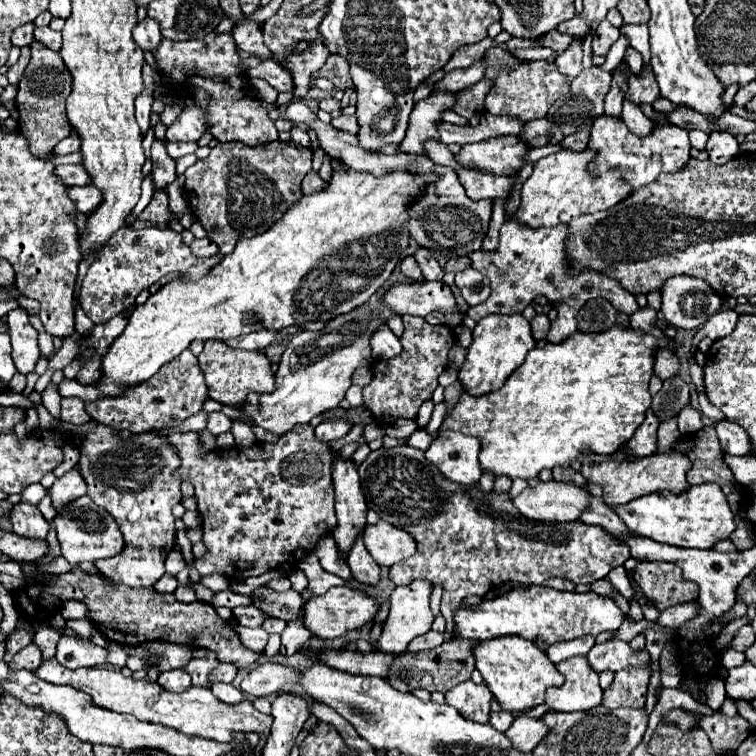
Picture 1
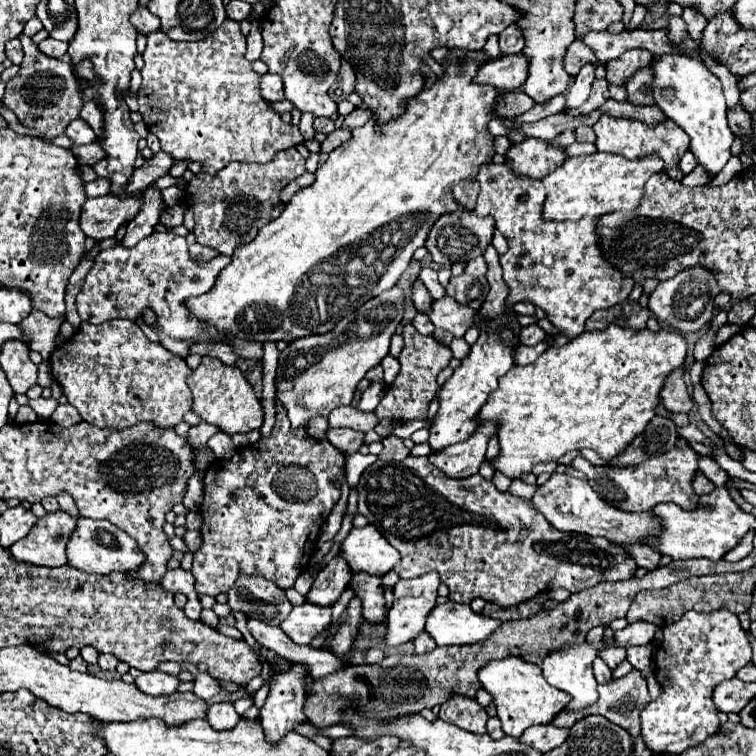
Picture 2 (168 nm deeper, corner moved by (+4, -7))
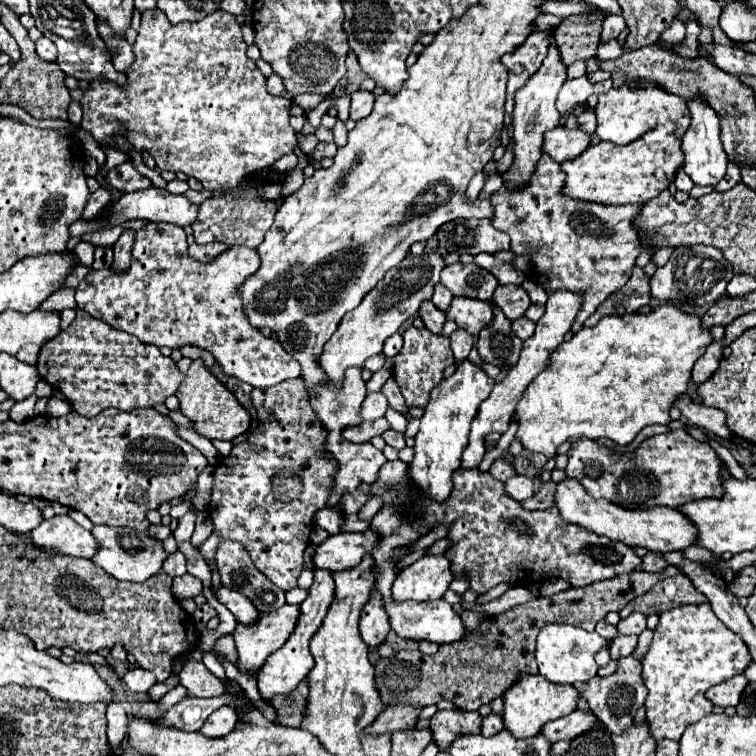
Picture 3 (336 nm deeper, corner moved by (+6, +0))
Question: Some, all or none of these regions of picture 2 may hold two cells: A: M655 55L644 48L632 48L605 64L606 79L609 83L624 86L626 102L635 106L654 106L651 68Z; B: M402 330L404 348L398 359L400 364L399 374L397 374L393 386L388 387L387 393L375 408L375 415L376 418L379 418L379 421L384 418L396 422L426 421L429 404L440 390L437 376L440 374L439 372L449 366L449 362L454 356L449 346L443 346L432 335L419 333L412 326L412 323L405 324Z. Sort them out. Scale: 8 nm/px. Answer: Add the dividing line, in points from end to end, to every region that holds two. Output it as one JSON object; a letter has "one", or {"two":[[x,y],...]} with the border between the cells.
{"A":{"two":[[650,64],[640,67],[624,85]]},"B":"one"}

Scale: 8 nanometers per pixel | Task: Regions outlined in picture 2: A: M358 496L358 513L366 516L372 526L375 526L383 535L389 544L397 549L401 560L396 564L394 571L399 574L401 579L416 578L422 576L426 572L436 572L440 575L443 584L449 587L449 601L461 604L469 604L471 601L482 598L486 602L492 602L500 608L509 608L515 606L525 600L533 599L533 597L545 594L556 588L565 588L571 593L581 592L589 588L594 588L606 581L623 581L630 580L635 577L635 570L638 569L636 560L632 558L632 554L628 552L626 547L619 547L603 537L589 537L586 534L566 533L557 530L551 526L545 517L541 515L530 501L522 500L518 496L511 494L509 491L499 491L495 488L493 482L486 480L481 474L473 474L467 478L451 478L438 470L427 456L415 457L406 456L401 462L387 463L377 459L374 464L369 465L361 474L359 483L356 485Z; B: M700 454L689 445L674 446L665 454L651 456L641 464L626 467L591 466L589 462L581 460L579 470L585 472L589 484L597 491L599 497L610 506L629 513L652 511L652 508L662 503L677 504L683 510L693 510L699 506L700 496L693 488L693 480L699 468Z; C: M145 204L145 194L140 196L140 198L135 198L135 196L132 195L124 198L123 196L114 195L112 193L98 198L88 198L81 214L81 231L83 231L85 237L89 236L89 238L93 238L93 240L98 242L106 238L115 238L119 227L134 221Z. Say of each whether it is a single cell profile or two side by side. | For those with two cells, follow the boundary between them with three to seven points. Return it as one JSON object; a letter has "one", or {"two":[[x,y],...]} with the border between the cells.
{"A":"one","B":"one","C":"one"}

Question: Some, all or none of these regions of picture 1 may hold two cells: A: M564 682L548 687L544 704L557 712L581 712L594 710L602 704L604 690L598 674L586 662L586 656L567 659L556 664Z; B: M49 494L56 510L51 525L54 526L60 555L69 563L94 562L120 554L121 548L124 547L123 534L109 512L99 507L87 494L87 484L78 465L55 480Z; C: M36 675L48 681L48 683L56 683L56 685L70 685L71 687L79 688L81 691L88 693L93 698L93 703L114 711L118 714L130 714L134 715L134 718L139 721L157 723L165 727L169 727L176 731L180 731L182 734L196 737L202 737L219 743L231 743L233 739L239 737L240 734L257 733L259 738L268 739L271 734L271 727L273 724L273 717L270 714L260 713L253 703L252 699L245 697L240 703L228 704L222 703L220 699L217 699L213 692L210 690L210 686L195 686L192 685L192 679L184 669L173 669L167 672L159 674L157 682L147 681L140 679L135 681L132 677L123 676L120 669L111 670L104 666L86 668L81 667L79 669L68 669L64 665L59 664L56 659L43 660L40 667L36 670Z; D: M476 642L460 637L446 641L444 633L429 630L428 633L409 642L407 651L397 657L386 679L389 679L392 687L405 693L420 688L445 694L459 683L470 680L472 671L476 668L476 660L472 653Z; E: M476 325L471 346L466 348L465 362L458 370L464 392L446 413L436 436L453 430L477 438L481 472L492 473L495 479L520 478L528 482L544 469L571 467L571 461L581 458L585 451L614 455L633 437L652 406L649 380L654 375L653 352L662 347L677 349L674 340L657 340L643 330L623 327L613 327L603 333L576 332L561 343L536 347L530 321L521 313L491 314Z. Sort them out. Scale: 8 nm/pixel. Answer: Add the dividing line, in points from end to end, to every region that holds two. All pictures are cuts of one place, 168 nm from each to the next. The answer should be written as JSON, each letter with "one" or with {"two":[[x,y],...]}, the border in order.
{"A":"one","B":{"two":[[86,494],[77,496],[56,512]]},"C":{"two":[[156,682],[166,690],[175,692],[184,691],[192,686]]},"D":{"two":[[444,639],[441,644],[433,648],[418,652],[407,651]]},"E":{"two":[[535,347],[525,355],[523,362],[499,388],[478,395],[468,391],[464,392]]}}

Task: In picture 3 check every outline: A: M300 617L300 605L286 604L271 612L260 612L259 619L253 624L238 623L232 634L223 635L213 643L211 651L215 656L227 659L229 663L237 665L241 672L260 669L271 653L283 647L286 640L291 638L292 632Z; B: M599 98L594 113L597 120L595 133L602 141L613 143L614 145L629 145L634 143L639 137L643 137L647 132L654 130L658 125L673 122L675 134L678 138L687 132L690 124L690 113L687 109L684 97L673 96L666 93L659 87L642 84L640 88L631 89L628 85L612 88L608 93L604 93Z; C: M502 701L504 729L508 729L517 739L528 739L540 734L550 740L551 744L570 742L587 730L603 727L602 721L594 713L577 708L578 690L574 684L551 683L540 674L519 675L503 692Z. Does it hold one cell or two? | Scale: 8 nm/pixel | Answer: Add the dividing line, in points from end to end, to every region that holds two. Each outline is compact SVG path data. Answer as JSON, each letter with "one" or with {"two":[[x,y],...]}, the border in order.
{"A":{"two":[[232,634],[235,649],[237,664]]},"B":"one","C":{"two":[[576,708],[569,714],[550,720],[541,729],[540,733]]}}

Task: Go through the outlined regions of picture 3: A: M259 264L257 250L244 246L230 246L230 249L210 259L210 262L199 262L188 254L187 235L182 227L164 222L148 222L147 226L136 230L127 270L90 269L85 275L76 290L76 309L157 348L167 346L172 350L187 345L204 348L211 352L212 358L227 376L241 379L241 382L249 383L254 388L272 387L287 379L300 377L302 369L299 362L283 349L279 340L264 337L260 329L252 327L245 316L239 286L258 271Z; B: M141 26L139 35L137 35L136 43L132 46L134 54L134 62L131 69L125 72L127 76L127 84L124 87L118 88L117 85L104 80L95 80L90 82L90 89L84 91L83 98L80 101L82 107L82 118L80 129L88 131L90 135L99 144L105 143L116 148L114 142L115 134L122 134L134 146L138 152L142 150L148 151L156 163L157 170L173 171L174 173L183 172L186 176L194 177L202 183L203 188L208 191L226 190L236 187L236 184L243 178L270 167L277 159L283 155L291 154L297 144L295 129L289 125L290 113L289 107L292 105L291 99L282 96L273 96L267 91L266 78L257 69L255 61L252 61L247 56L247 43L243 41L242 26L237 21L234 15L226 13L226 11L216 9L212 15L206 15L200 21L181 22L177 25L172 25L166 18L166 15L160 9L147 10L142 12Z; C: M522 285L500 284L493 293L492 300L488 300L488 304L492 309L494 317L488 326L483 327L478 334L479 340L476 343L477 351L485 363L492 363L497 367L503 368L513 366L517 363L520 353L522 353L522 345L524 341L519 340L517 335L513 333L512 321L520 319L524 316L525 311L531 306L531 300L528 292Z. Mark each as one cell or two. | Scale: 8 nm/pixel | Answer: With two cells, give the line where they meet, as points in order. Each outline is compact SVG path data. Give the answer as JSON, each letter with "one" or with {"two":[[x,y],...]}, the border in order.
{"A":"one","B":"one","C":{"two":[[492,300],[502,311],[511,321]]}}

